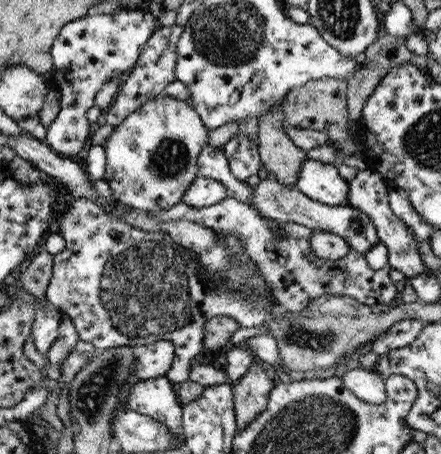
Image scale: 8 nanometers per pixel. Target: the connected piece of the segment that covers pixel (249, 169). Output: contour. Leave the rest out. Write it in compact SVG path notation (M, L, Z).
M240 132L221 148L226 155L230 174L236 180L245 181L248 176L256 174L256 170L260 166L257 146Z

